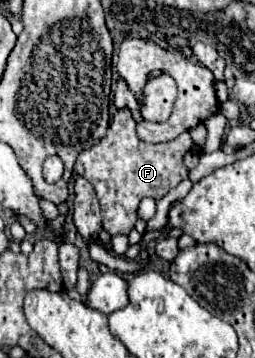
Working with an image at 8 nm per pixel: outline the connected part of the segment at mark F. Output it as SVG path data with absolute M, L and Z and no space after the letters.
M122 109L112 117L112 123L108 127L106 137L100 143L96 143L94 147L90 147L88 151L82 151L78 155L74 169L80 177L88 179L96 189L96 195L98 195L100 207L102 207L104 229L110 235L128 235L136 225L136 219L138 219L136 211L138 211L138 205L144 197L162 199L180 181L184 181L188 177L188 169L184 167L184 155L190 149L192 149L192 139L190 139L189 131L185 131L180 137L176 137L174 141L168 141L168 143L144 143L144 141L140 141L136 135L136 121L132 119L132 113L128 109Z

